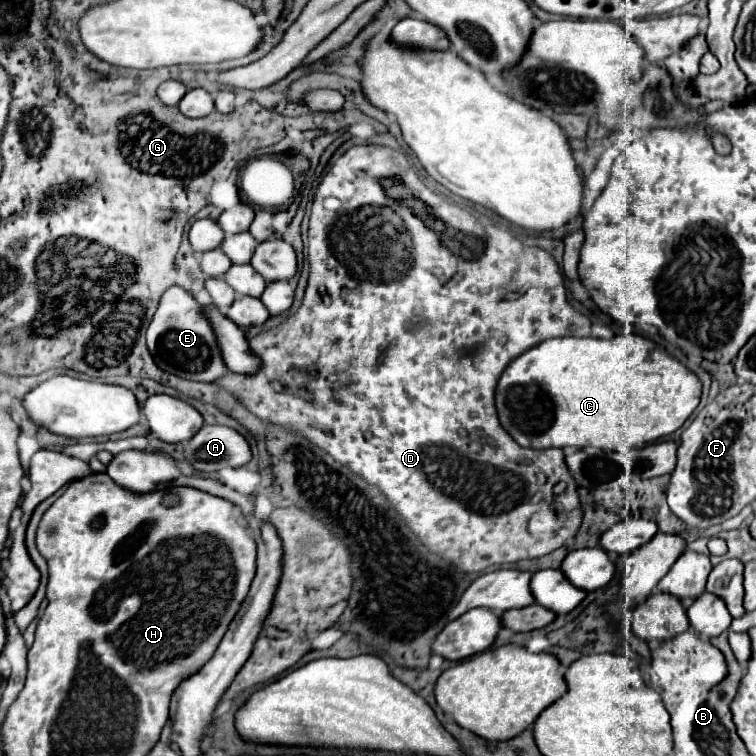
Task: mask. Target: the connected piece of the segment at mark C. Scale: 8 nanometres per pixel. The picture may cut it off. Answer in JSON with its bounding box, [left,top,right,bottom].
[496,334,702,450]

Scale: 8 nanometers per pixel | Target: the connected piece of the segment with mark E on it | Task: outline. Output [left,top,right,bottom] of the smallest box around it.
[148,286,226,382]

